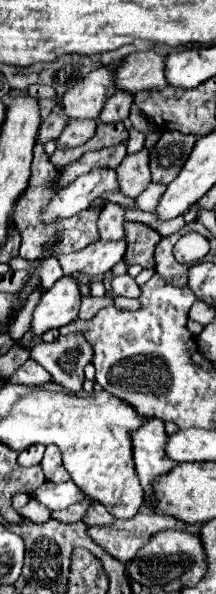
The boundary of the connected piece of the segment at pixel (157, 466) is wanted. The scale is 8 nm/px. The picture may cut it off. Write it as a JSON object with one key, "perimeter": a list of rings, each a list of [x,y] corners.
{"perimeter":[[[148,418],[142,428],[132,432],[132,448],[134,448],[134,466],[144,490],[150,488],[154,478],[170,472],[178,462],[170,460],[164,452],[168,434],[164,432],[162,420]]]}

